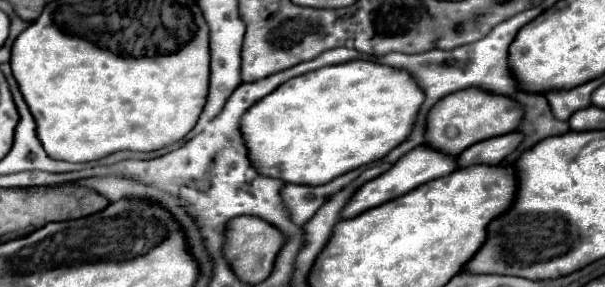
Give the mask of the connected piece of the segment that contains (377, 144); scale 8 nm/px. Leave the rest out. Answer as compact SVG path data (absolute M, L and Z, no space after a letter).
M357 59L357 61L349 61L349 63L341 63L341 65L321 67L319 71L311 71L307 75L293 77L291 81L279 85L273 93L259 99L255 105L251 105L251 109L247 109L247 113L241 117L239 129L243 133L243 143L247 145L247 155L249 155L251 167L259 175L275 177L275 179L281 179L285 183L293 183L293 185L323 185L323 183L327 183L327 181L331 181L343 173L349 173L351 169L357 169L361 165L369 165L369 163L385 157L393 147L397 147L401 141L405 141L405 137L411 133L411 125L415 123L415 115L417 115L421 103L423 103L423 91L419 91L419 87L415 85L415 81L411 79L409 73L399 71L399 69L391 69L387 65Z

